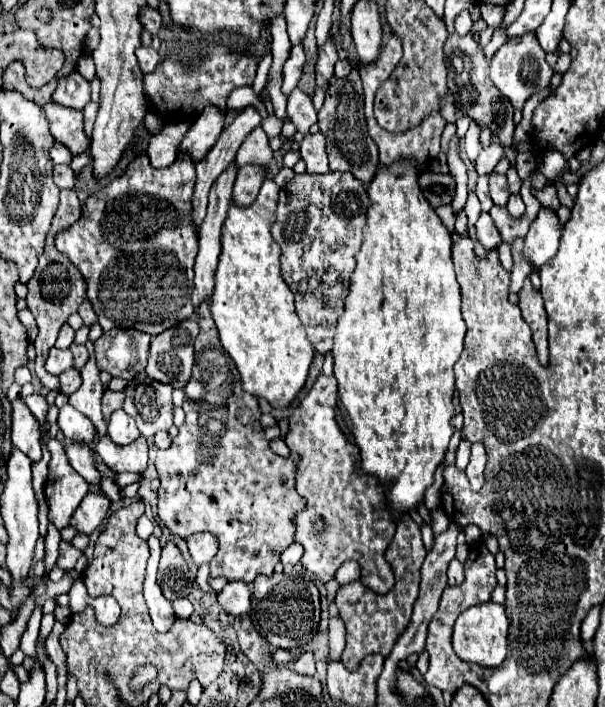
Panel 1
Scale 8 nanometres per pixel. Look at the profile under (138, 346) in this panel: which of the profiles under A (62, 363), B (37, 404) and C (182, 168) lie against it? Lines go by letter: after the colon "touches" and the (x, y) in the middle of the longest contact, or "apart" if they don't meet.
A: apart
B: apart
C: touches (129, 328)

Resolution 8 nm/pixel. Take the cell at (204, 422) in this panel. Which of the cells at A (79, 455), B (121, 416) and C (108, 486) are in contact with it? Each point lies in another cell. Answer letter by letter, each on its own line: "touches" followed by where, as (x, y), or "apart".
A: apart
B: apart
C: apart

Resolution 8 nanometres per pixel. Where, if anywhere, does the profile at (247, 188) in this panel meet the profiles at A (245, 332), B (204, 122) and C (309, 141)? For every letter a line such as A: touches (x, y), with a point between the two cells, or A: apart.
A: touches (255, 197)
B: apart
C: apart

